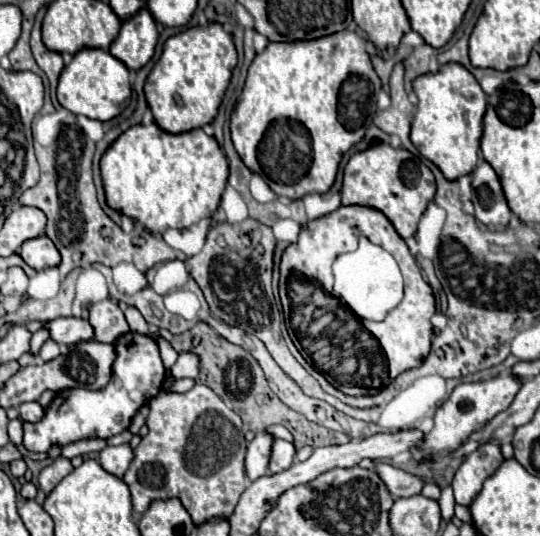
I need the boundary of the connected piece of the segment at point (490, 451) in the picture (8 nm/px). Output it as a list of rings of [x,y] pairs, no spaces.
[[[482,443],[470,457],[460,465],[460,469],[454,475],[452,489],[456,503],[470,505],[472,499],[480,493],[482,483],[496,473],[496,469],[502,465],[504,457],[498,443]]]

